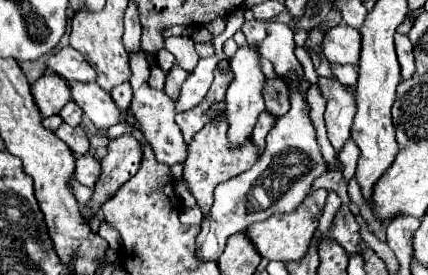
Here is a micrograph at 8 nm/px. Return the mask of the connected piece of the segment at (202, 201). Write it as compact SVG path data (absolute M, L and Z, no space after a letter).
M223 113L215 121L209 121L199 133L195 133L193 141L187 145L189 155L187 155L187 161L185 161L183 179L187 181L187 187L193 193L193 197L197 199L197 205L203 211L205 217L209 215L209 209L213 207L213 189L221 181L227 181L229 177L235 177L243 171L247 171L259 159L259 151L257 151L257 145L253 143L253 139L247 139L245 145L233 147L229 143L227 131L229 131L229 123L227 123L225 113Z

